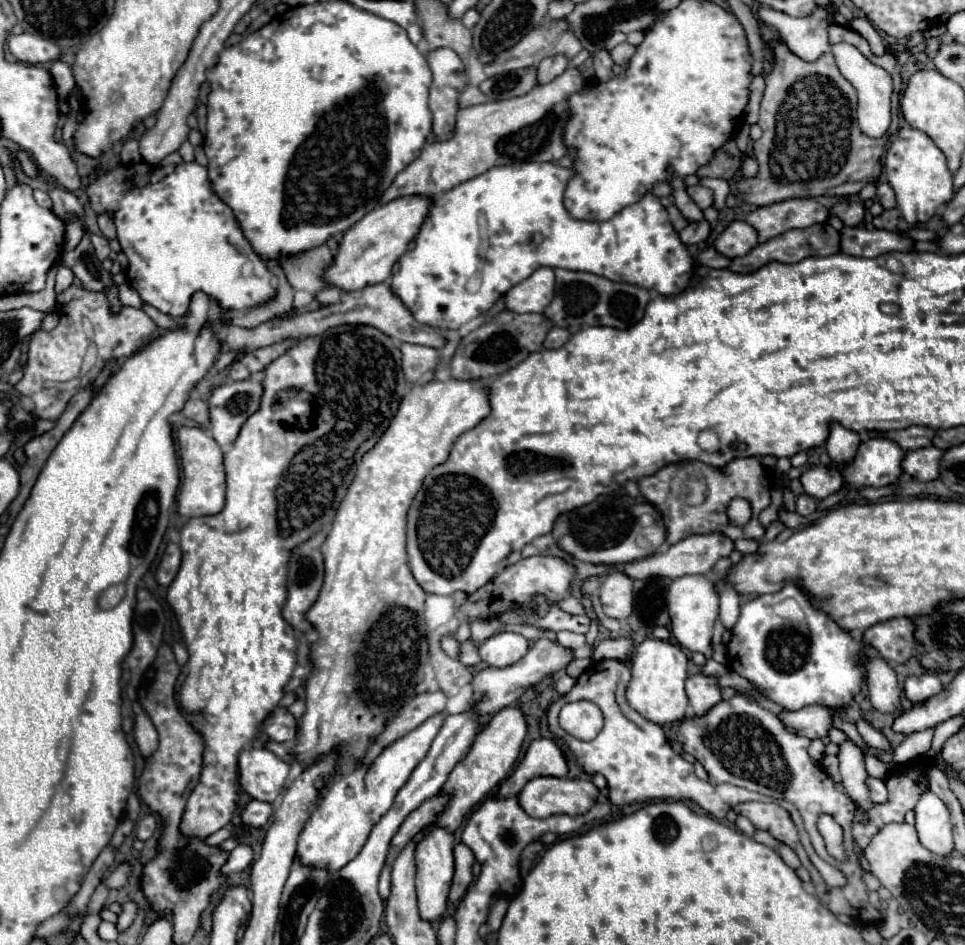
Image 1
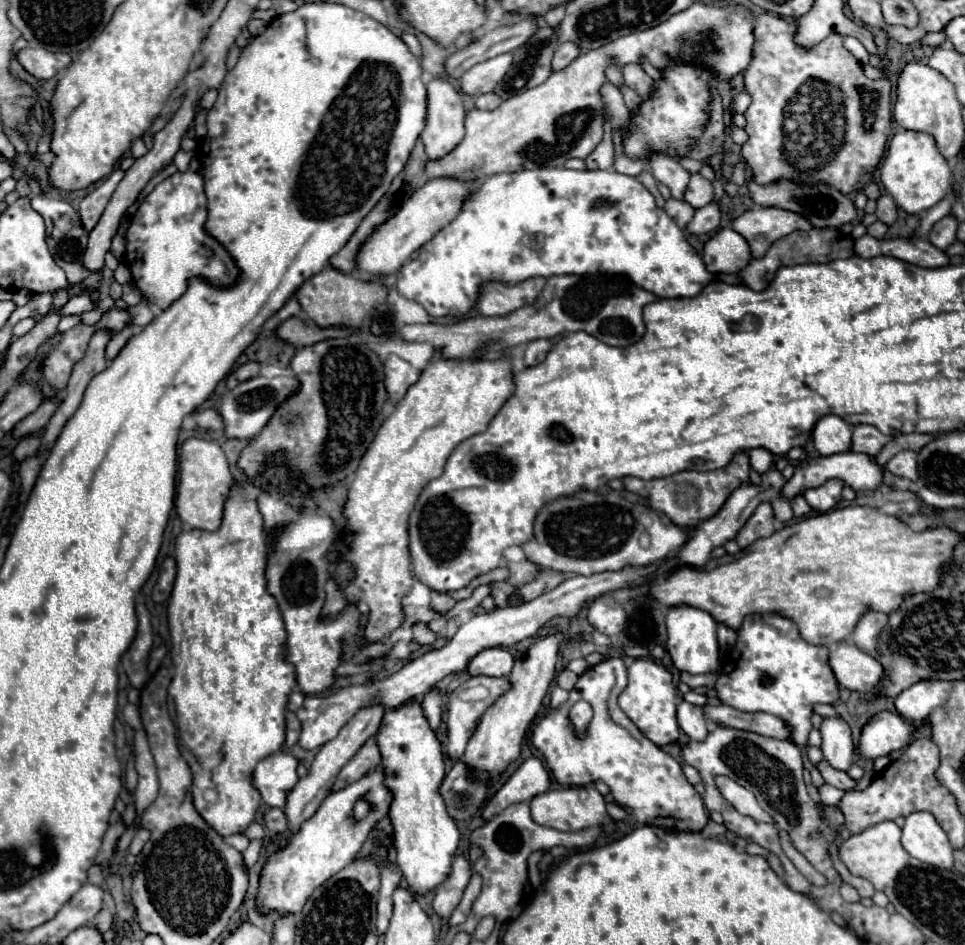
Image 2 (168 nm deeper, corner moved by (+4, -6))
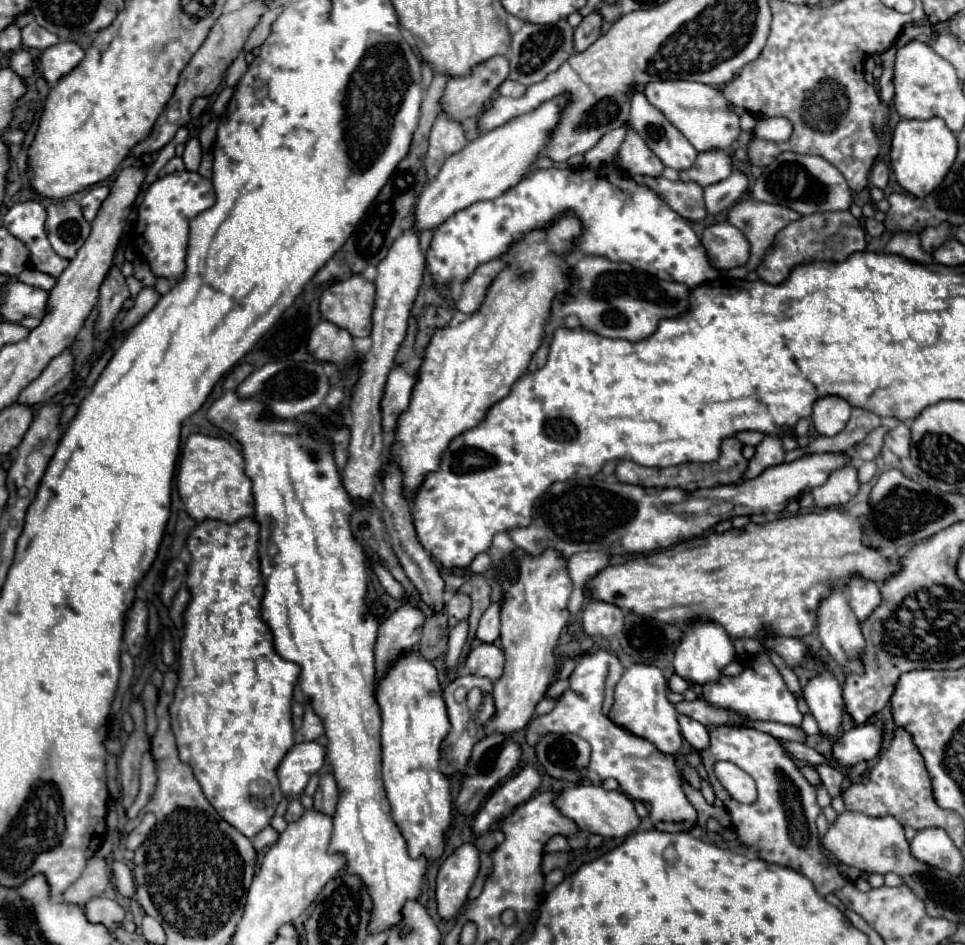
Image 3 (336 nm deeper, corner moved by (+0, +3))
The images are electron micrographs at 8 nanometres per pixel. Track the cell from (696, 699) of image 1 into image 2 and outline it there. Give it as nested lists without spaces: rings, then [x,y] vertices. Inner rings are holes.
[[[684,699],[678,703],[678,725],[690,739],[706,739],[708,735],[708,719],[700,705],[692,705]]]

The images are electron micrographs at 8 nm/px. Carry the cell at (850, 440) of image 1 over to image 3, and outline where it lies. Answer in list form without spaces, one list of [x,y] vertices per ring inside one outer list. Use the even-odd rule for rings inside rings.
[[[824,396],[814,402],[812,422],[820,434],[832,436],[832,434],[838,434],[846,426],[850,418],[850,410],[852,406],[844,398]]]

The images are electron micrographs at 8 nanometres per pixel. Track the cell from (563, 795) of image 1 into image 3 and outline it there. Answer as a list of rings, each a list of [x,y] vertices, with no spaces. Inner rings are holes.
[[[588,784],[588,786],[574,786],[566,788],[558,794],[556,804],[560,806],[560,812],[568,818],[572,818],[582,830],[600,834],[604,838],[626,838],[640,826],[640,816],[634,810],[634,804],[628,796],[622,792],[608,792],[602,786]]]

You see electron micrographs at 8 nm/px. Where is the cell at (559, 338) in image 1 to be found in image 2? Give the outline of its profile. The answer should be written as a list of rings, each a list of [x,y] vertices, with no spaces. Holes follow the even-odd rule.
[[[536,339],[532,343],[526,345],[526,355],[524,355],[524,363],[530,367],[530,365],[538,365],[546,359],[548,351],[552,349],[552,343],[548,339]]]

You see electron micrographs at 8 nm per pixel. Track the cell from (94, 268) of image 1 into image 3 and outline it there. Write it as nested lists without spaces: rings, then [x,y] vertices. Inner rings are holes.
[[[72,198],[46,206],[46,232],[56,254],[72,260],[90,234],[90,224],[82,216],[82,208]]]

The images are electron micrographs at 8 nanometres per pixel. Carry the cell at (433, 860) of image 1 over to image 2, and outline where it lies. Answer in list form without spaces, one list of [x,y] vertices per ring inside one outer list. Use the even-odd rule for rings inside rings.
[[[412,703],[386,711],[382,727],[378,729],[378,747],[382,753],[380,767],[386,773],[384,783],[394,793],[390,819],[394,827],[394,845],[398,851],[398,867],[416,895],[428,895],[448,879],[452,857],[460,841],[458,827],[446,813],[438,791],[444,779],[440,743],[424,719],[422,707]]]

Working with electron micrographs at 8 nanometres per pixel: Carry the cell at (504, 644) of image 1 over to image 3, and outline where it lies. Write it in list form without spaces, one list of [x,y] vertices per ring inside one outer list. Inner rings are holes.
[[[480,644],[468,654],[466,664],[468,664],[470,674],[486,676],[492,682],[496,682],[502,676],[504,652],[494,644]]]

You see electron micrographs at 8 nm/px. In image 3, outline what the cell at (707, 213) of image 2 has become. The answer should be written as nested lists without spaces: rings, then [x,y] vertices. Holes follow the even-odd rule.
[[[732,170],[732,174],[726,180],[704,188],[706,210],[710,214],[718,214],[718,212],[730,208],[746,192],[746,188],[748,188],[746,174],[740,170]]]

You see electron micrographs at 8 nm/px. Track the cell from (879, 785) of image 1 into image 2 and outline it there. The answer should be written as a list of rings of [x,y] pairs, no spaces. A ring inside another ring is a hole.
[[[818,763],[818,769],[820,769],[820,773],[822,773],[822,777],[824,777],[824,781],[828,783],[828,785],[834,785],[834,787],[838,787],[838,789],[842,789],[842,791],[852,791],[852,789],[856,789],[856,783],[858,781],[854,781],[848,773],[844,773],[844,771],[836,771],[836,769],[832,769],[832,767],[828,767],[828,763]]]

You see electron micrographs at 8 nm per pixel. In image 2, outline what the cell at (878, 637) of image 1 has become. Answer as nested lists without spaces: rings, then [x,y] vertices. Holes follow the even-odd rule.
[[[868,613],[868,615],[864,615],[864,619],[860,619],[856,629],[852,631],[850,641],[858,649],[878,657],[880,655],[880,651],[878,651],[880,633],[884,631],[886,625],[888,625],[888,615],[884,615],[884,613]]]

